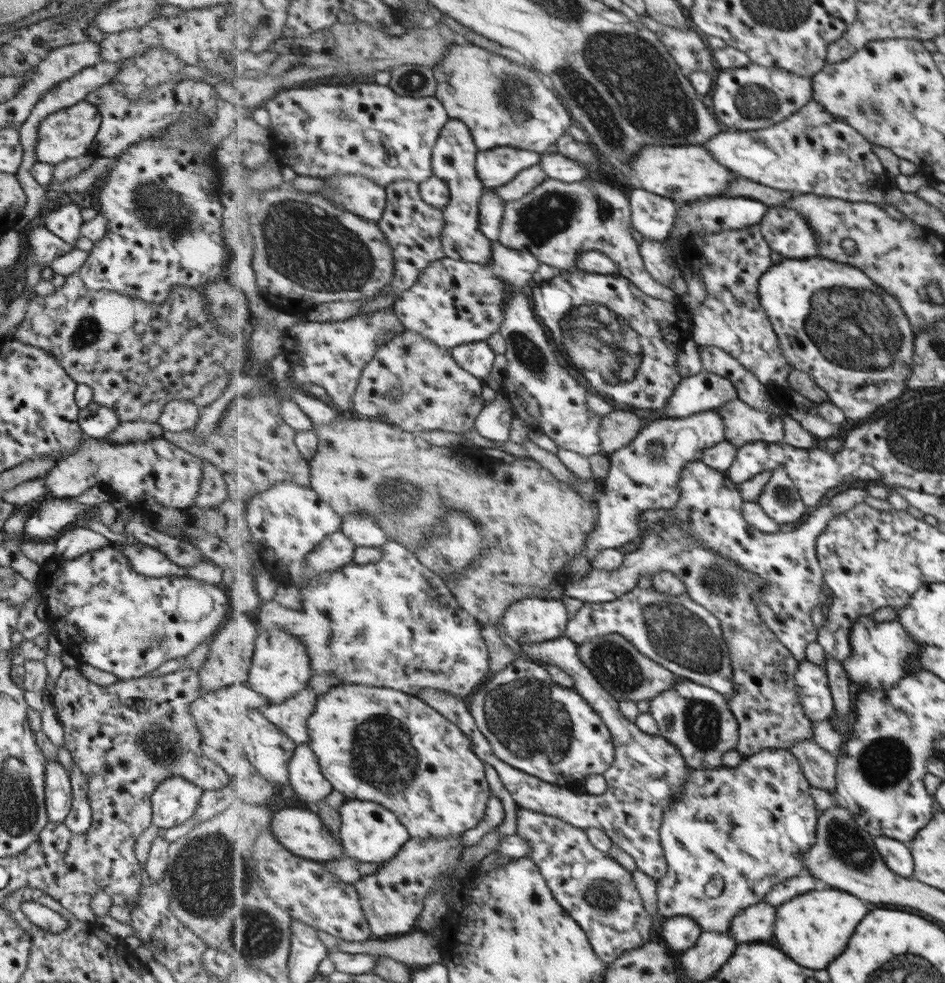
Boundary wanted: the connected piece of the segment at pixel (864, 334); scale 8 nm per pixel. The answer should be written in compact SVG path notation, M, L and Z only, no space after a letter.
M823 257L807 258L807 260L783 260L778 265L773 265L760 280L760 301L768 312L769 320L772 320L773 328L779 336L783 354L791 362L794 369L808 372L815 378L815 382L829 394L829 401L843 409L846 418L851 420L865 420L871 418L881 406L889 404L891 400L903 397L909 390L905 387L905 381L909 376L911 364L913 362L913 342L914 334L911 332L909 322L903 314L899 301L895 296L891 296L884 288L873 282L865 271L851 264L833 262Z

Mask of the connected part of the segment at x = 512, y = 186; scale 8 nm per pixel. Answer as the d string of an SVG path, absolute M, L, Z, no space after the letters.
M537 164L521 171L511 183L505 184L504 187L487 189L485 192L494 192L507 203L512 200L521 200L521 198L527 196L532 190L535 190L537 186L547 179L548 174L540 164Z

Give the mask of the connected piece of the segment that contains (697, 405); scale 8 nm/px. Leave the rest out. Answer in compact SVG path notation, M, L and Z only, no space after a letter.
M704 369L682 380L664 406L665 416L688 418L700 412L717 410L731 400L739 400L737 385L725 376Z

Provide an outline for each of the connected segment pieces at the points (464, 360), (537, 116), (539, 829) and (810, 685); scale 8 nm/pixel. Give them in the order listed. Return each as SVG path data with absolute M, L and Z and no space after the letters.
M485 340L453 348L452 356L456 358L461 368L467 369L473 376L482 380L488 380L495 364L495 352Z
M456 41L448 48L446 58L434 69L438 80L435 95L442 100L451 118L465 121L465 124L469 125L476 145L481 151L497 147L513 147L544 153L551 144L557 144L558 140L563 138L570 130L570 126L575 123L569 111L562 105L561 96L555 89L547 88L545 79L539 77L537 69L533 67L531 71L485 48L471 46L471 44L459 44Z
M517 807L516 817L516 825L518 826L516 834L529 841L532 848L530 858L536 862L537 867L545 877L545 881L548 882L549 888L552 888L556 899L584 928L593 949L606 964L610 965L615 962L625 951L641 948L643 944L651 941L653 919L651 913L645 908L643 897L634 881L634 874L629 872L627 868L623 868L613 858L611 852L603 852L599 847L593 846L584 830L567 824L561 818L522 807Z
M807 659L799 661L796 691L806 715L812 721L827 720L836 712L835 699L824 666Z

